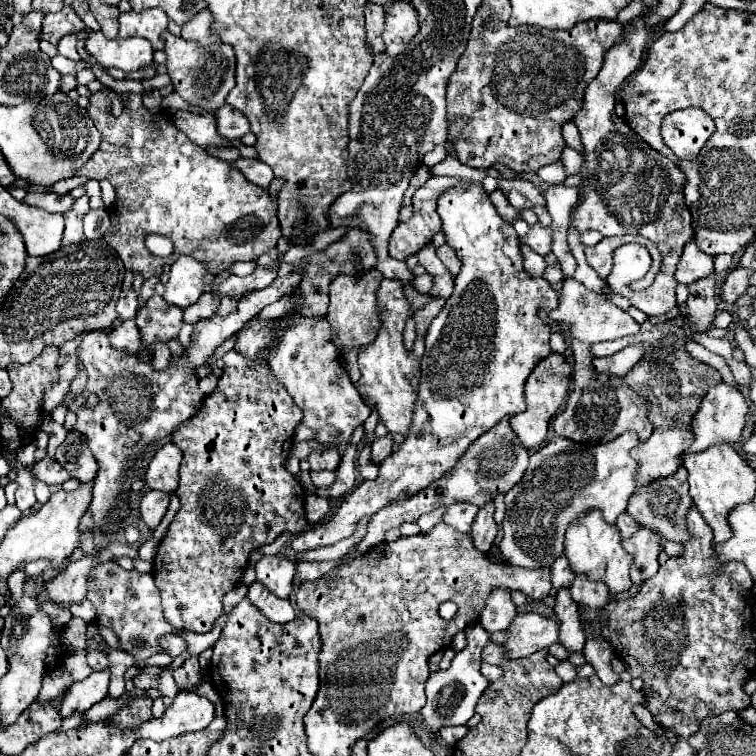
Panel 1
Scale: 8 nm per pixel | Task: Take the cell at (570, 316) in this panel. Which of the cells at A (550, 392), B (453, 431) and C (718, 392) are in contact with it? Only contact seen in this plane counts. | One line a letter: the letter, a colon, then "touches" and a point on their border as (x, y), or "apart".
A: apart
B: touches (558, 304)
C: apart

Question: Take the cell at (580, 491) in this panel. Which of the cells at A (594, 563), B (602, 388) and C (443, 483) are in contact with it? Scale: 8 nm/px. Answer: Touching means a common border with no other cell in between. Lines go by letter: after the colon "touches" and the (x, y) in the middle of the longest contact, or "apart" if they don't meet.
A: touches (578, 519)
B: touches (599, 443)
C: touches (523, 474)

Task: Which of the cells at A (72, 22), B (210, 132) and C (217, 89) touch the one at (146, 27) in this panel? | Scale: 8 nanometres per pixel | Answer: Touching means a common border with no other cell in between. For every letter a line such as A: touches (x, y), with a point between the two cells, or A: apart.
A: apart
B: apart
C: touches (162, 39)

